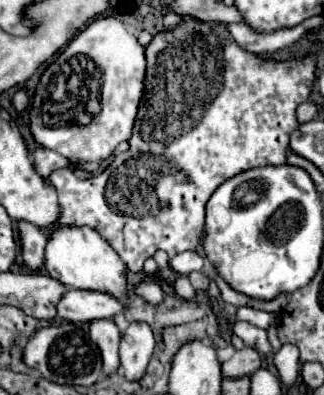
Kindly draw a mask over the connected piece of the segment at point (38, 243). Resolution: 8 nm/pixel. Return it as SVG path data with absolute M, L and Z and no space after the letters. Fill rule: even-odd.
M25 220L17 222L17 226L19 226L19 238L21 238L23 264L29 272L39 272L45 264L45 246L51 238L53 226L39 228L39 226L29 224Z

